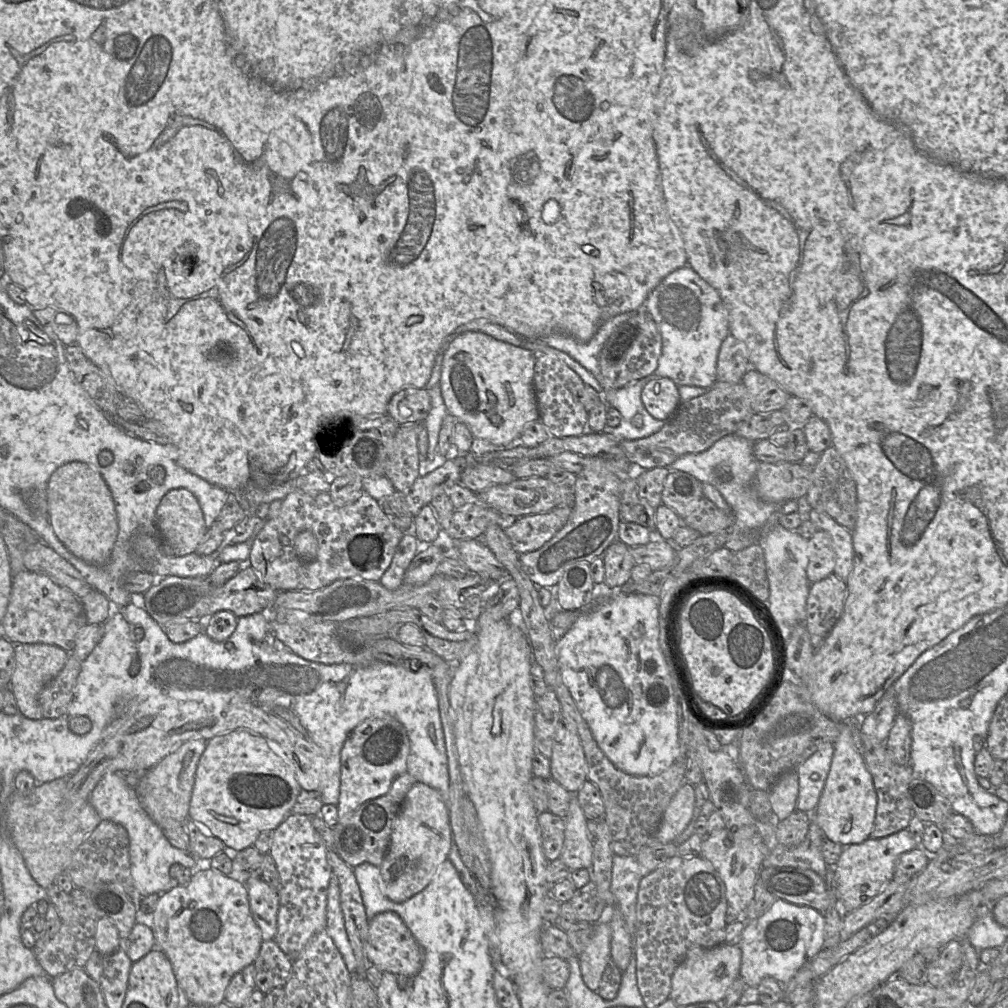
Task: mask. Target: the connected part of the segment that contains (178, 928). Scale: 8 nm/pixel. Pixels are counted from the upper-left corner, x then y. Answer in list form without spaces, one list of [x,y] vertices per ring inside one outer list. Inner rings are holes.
[[[198,860],[190,882],[161,894],[150,916],[155,947],[169,958],[182,996],[203,1006],[225,1001],[231,978],[254,963],[263,942],[250,910],[246,883],[210,868],[210,861]]]

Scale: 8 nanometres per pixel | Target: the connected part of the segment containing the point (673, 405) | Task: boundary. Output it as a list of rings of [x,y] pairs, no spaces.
[[[655,377],[647,382],[641,392],[641,401],[649,414],[667,421],[681,404],[678,386],[667,377]]]

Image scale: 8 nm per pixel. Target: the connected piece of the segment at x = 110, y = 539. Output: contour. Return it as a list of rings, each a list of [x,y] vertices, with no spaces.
[[[79,461],[61,465],[48,480],[47,503],[55,535],[74,556],[92,565],[108,561],[118,536],[118,520],[112,493],[99,472]]]

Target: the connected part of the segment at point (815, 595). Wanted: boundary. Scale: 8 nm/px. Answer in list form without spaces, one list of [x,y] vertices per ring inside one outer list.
[[[835,574],[810,584],[806,602],[805,626],[810,641],[818,649],[841,617],[847,584]]]

